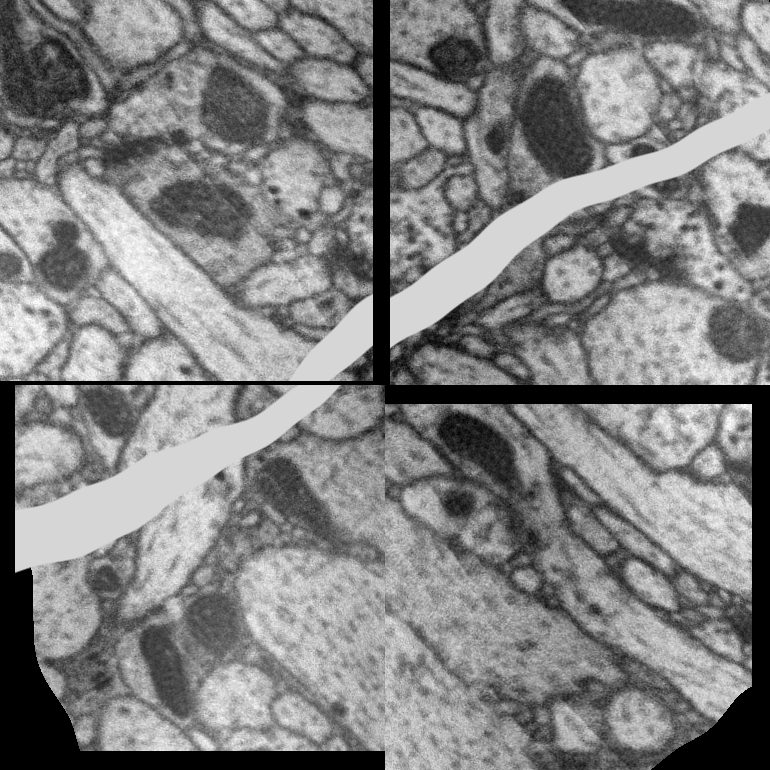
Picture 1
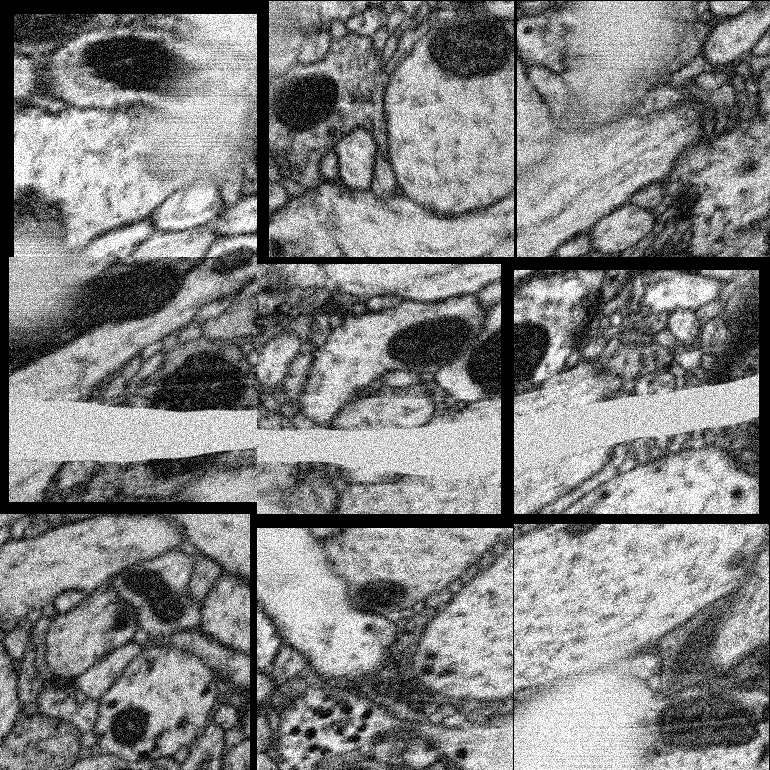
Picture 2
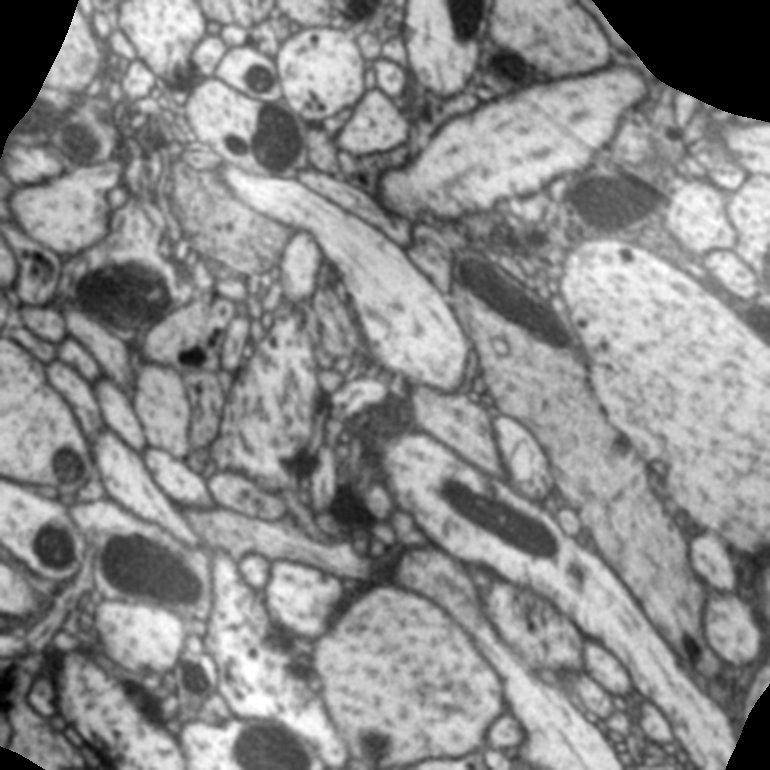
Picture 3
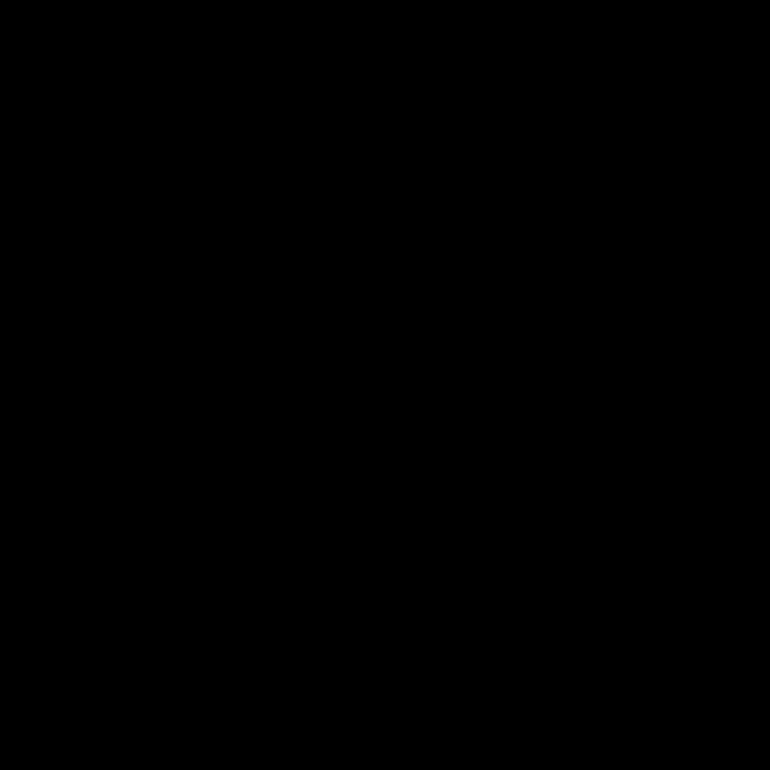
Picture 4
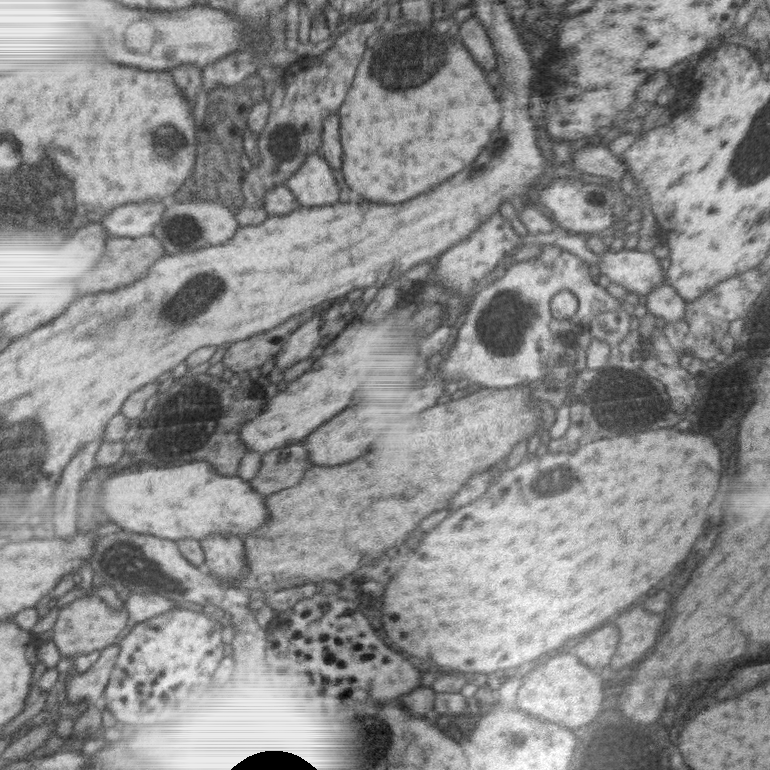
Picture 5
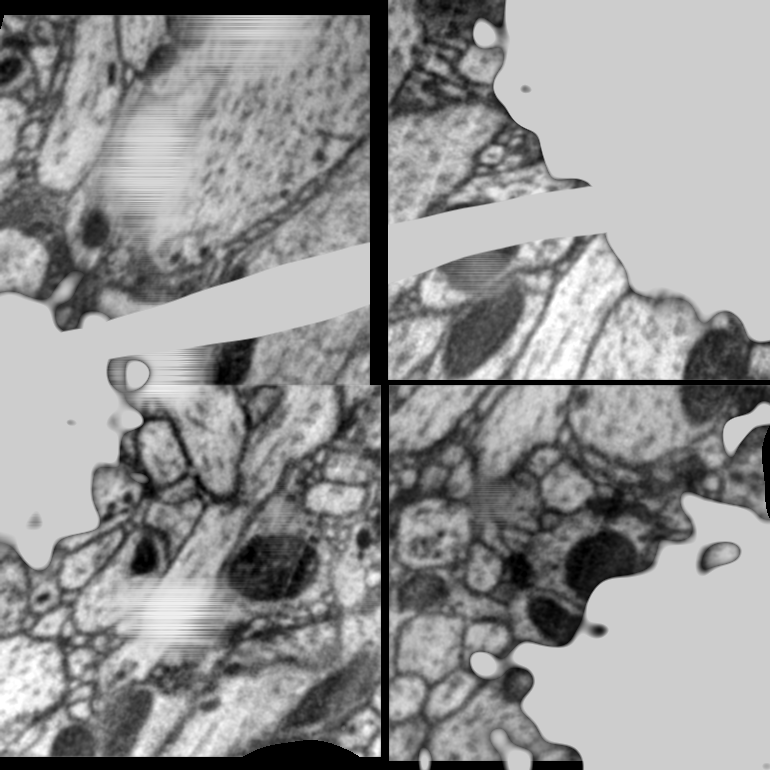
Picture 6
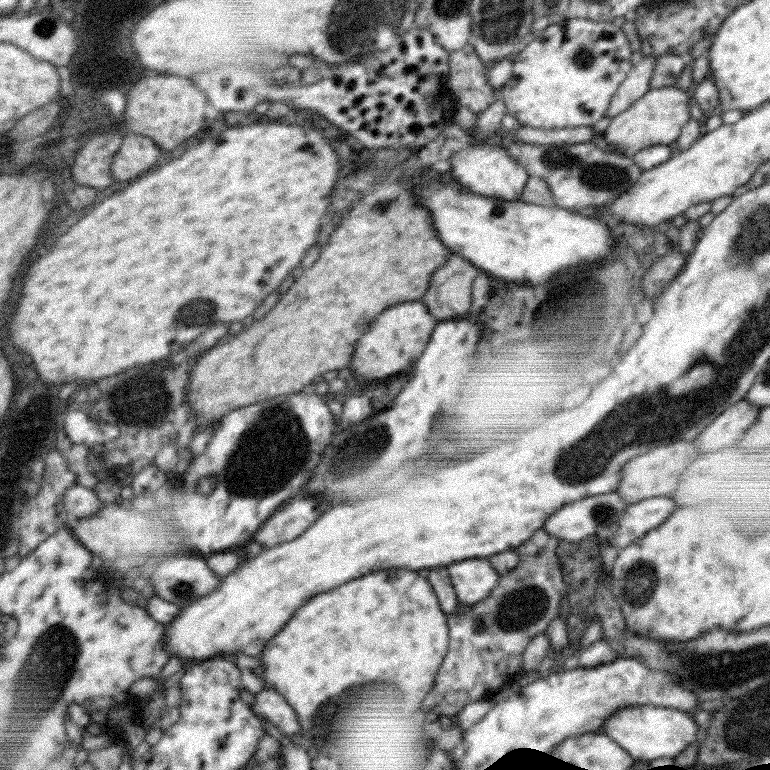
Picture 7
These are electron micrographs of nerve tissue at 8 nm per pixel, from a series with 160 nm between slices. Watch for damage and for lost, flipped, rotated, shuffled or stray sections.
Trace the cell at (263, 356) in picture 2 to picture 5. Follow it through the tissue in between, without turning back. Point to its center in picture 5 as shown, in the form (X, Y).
(305, 339)

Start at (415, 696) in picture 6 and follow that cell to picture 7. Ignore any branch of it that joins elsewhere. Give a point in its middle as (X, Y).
(725, 430)

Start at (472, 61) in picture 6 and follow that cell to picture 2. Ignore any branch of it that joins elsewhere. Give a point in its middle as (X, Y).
(682, 324)

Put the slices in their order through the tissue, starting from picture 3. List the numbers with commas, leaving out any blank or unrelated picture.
3, 1, 6, 2, 7, 5

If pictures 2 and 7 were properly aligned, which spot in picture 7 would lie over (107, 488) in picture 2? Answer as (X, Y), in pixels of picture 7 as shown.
(646, 246)

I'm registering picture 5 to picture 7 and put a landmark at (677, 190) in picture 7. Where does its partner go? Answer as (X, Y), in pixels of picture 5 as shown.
(70, 548)

